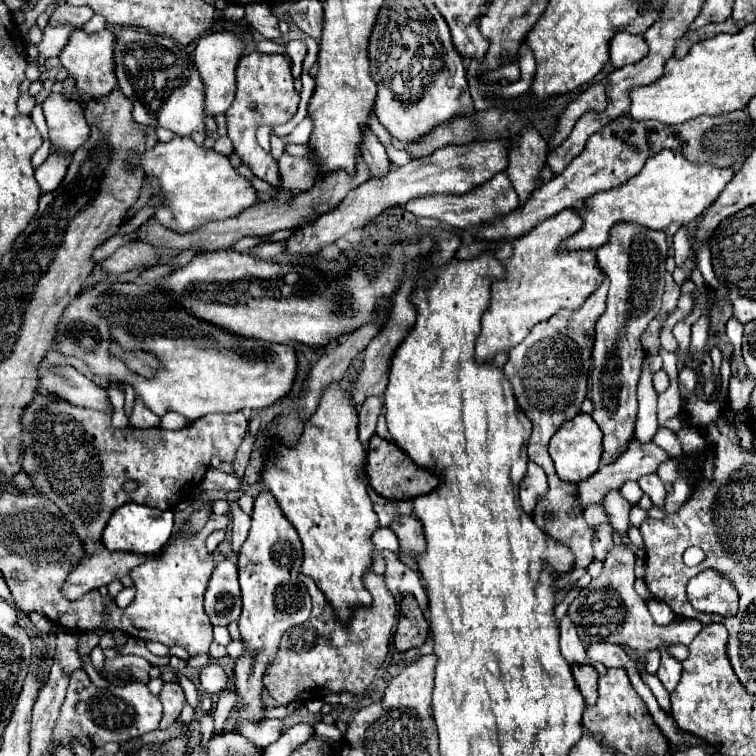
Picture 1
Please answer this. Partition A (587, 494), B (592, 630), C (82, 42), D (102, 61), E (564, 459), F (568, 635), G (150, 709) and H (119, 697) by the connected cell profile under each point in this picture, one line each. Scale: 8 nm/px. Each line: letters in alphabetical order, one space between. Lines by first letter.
A
B
C D
E
F
G H

